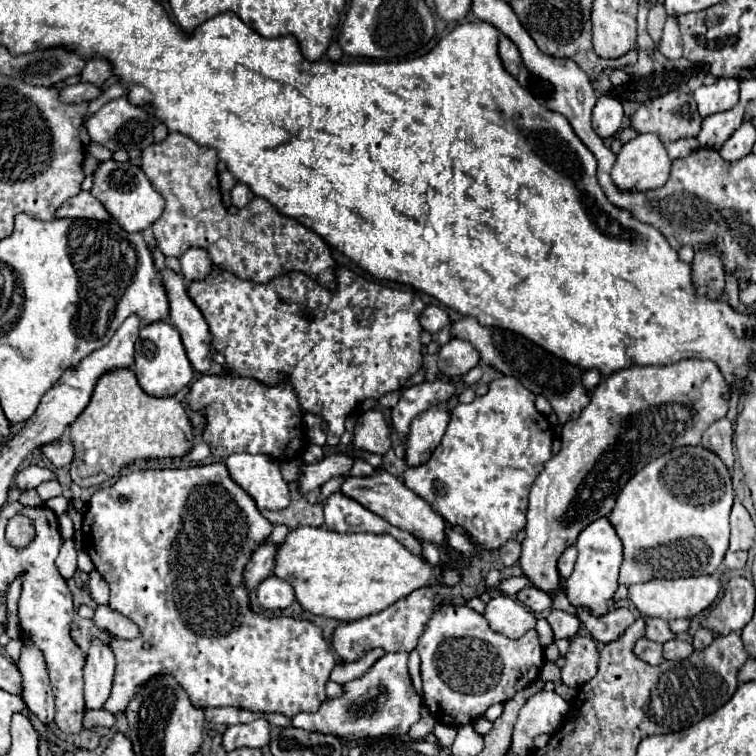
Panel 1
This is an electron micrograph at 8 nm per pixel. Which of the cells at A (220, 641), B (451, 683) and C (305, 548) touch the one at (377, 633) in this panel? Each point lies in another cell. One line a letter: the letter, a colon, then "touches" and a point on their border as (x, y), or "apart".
A: touches (332, 648)
B: touches (425, 625)
C: touches (391, 604)

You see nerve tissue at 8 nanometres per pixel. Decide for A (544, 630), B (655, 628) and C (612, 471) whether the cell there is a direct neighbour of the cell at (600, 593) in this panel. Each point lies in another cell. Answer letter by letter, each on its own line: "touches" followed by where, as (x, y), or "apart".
A: apart
B: apart
C: touches (587, 526)

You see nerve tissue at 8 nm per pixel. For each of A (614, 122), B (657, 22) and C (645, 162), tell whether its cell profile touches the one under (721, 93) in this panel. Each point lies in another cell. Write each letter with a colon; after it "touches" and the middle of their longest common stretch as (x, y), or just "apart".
A: apart
B: apart
C: apart

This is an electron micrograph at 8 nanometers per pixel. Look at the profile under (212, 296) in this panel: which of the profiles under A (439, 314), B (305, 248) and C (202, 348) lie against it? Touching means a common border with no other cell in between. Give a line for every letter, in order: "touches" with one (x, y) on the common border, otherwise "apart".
A: touches (421, 315)
B: touches (281, 274)
C: touches (201, 314)

